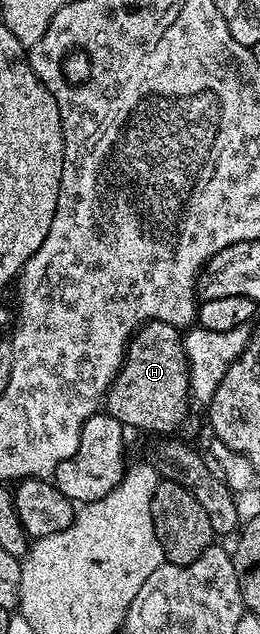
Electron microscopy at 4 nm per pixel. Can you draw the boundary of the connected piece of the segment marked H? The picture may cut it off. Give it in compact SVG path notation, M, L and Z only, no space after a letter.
M148 321L128 342L120 374L112 380L106 411L126 427L149 429L156 435L170 435L188 417L188 357L184 354L181 330L165 321Z

